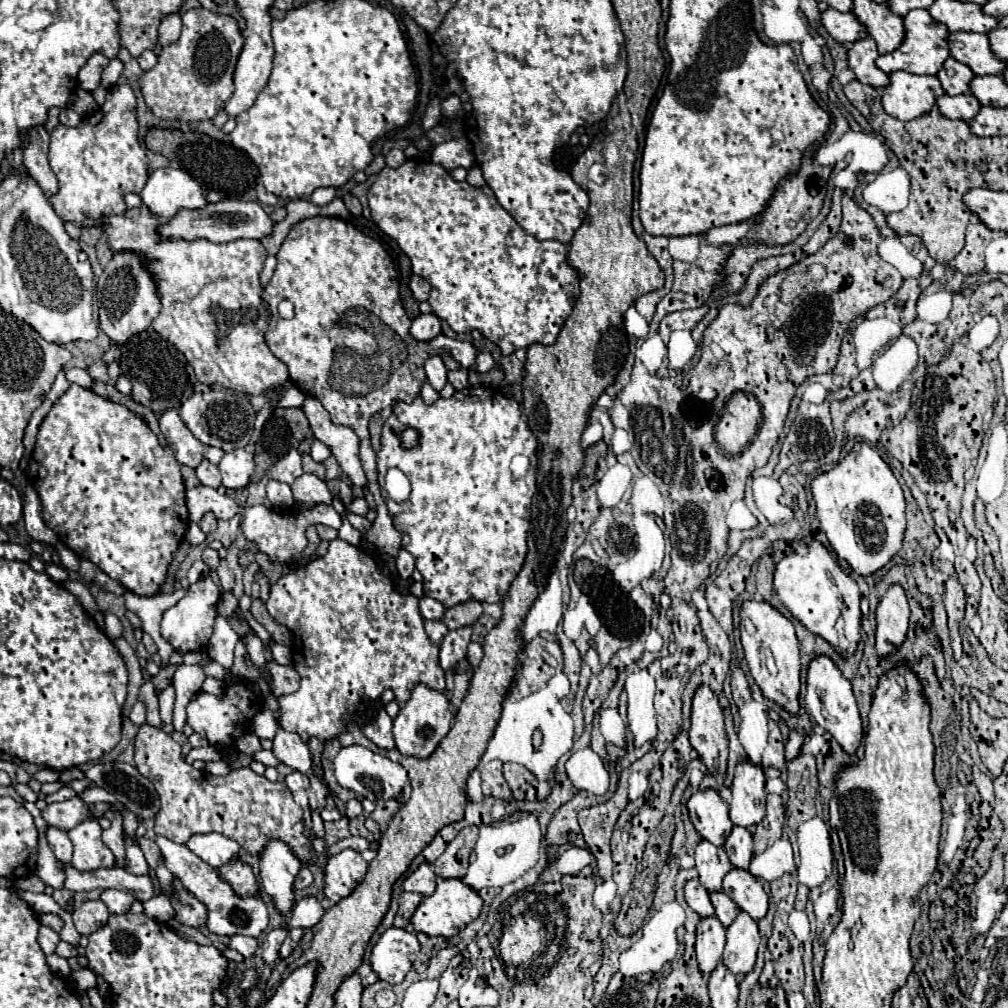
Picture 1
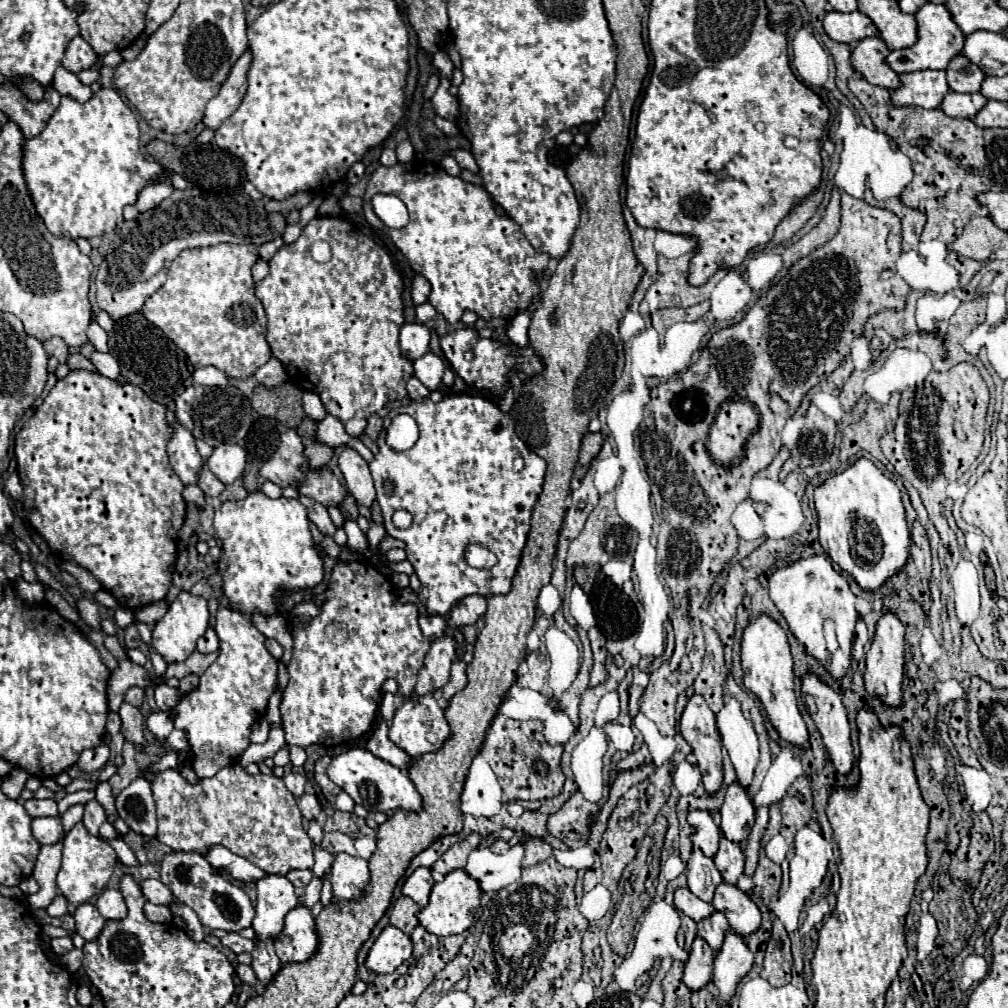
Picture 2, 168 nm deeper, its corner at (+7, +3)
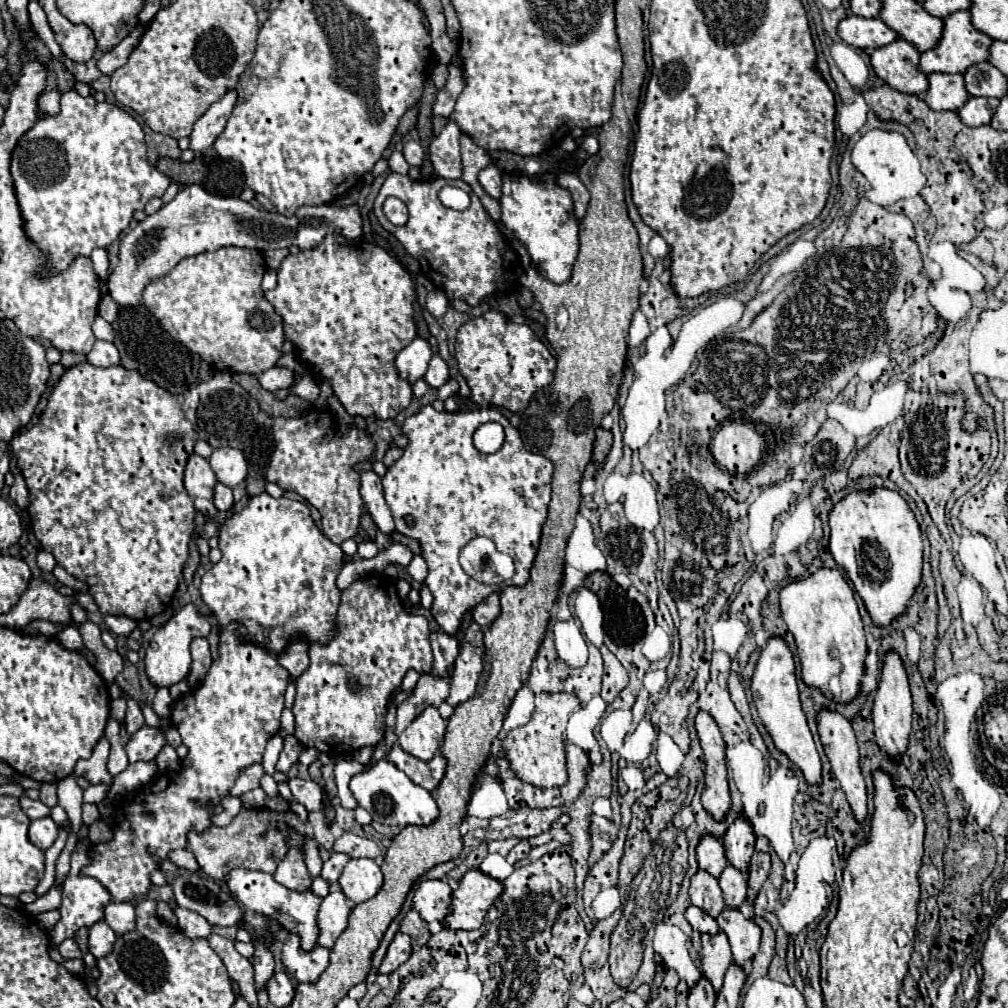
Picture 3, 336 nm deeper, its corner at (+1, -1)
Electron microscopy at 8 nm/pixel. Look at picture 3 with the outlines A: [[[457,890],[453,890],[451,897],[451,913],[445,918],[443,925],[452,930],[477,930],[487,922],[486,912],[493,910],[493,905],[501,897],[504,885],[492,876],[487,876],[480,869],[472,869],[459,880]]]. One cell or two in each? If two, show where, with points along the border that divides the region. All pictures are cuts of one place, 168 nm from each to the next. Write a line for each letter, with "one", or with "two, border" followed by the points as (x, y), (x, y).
A: one

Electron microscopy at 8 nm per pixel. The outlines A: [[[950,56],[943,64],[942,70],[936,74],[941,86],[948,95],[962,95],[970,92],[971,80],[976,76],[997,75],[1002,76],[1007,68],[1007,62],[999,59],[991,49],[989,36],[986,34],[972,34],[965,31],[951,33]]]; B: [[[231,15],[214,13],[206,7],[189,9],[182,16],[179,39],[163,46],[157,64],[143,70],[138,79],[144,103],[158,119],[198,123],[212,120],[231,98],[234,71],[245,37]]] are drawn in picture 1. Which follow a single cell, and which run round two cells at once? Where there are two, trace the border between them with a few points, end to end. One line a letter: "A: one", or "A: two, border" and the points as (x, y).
A: two, border (949, 56), (965, 63), (975, 76)
B: one

